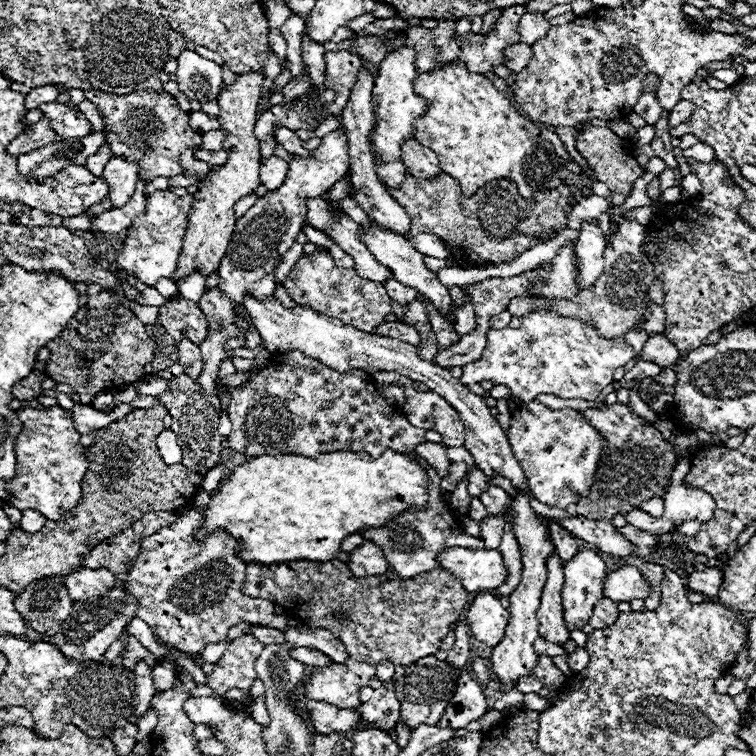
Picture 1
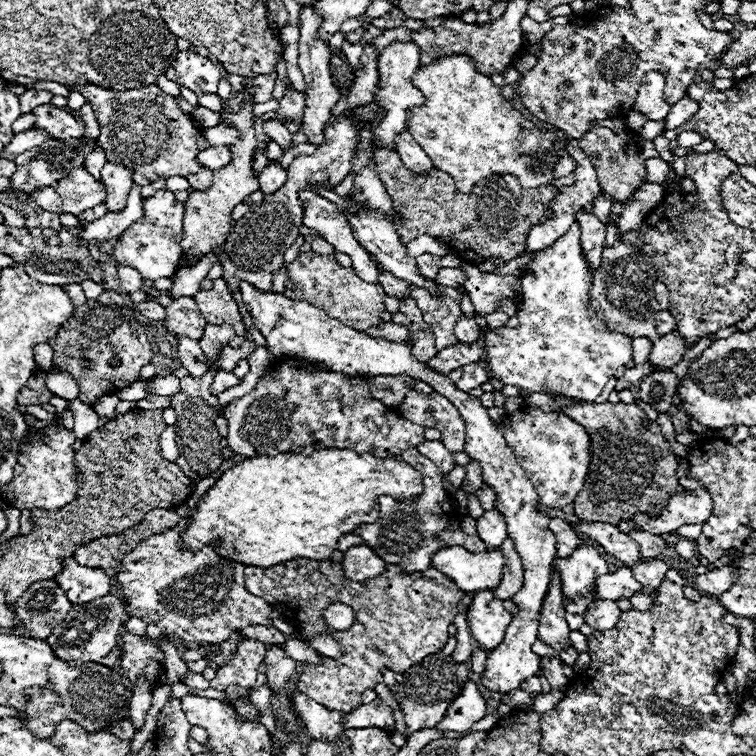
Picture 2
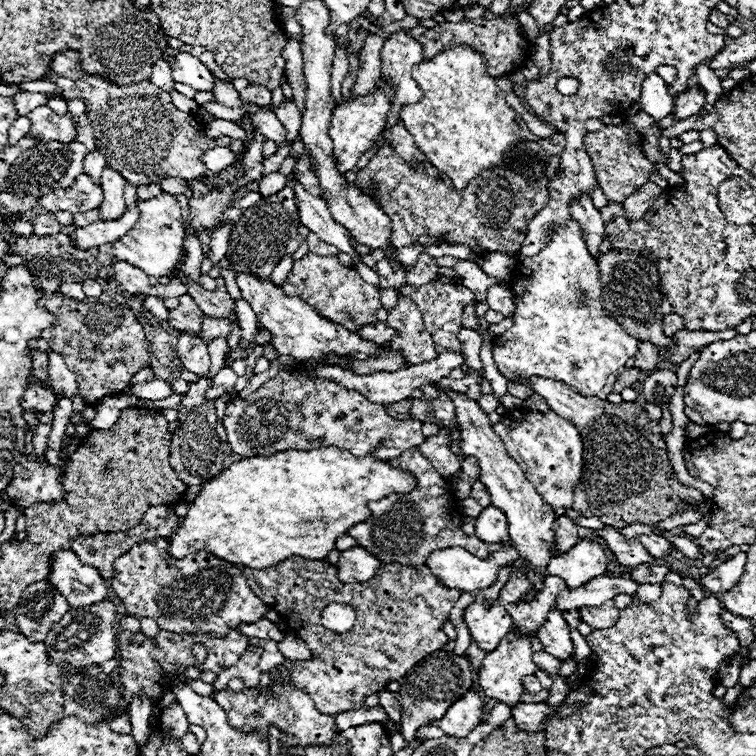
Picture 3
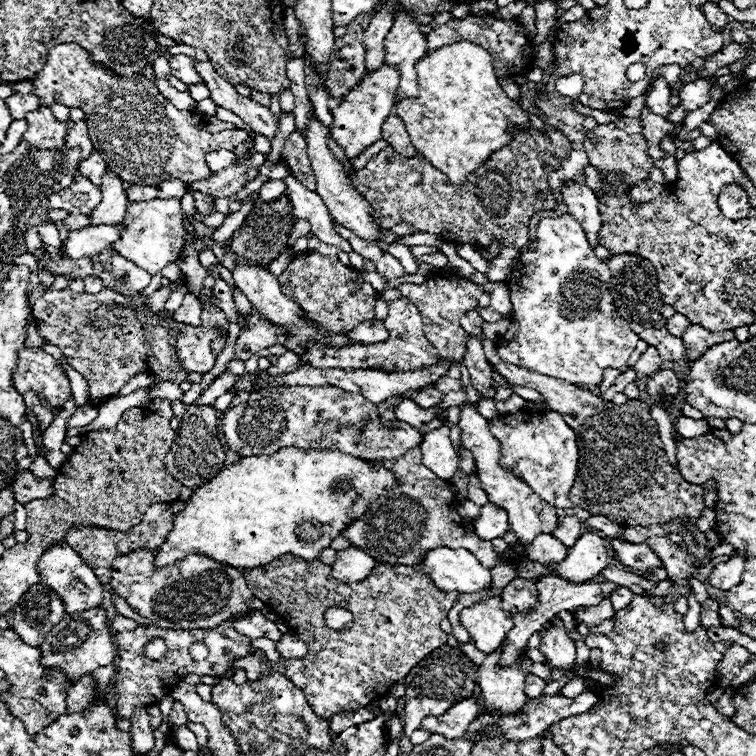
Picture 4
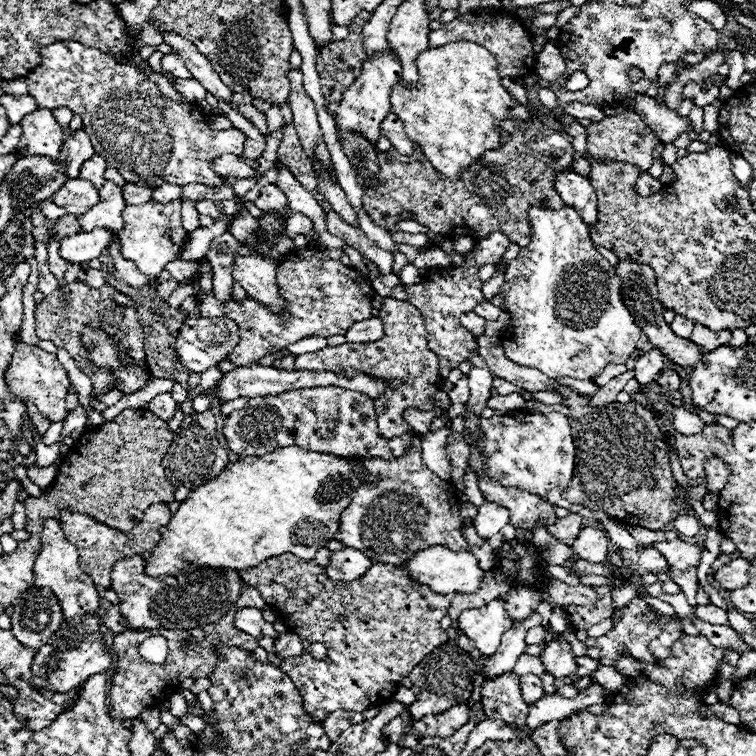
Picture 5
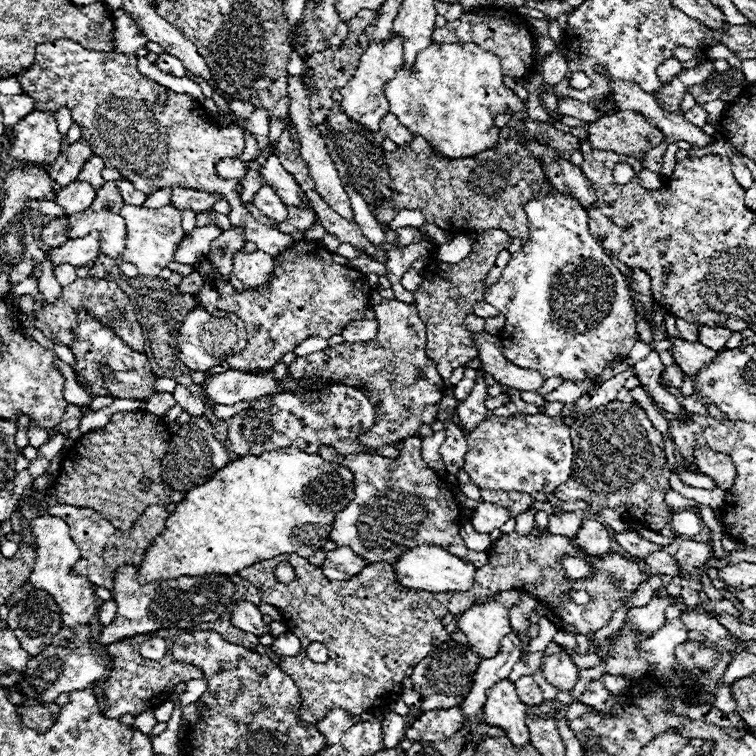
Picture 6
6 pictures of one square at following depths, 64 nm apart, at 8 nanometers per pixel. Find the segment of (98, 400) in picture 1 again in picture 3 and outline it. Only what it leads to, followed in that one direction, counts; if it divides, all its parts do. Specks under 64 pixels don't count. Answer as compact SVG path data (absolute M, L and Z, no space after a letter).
M122 394L104 396L96 404L98 414L90 422L90 428L92 430L110 430L112 422L116 422L120 418L120 412L126 410L126 408L130 408L130 406L138 406L138 402L140 402L140 398L136 398L136 396L122 396Z

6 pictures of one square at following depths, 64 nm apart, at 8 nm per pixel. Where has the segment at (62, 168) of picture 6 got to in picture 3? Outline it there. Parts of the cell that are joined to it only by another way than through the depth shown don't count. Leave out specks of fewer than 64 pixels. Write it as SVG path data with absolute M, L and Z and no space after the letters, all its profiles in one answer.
M88 114L78 116L74 122L76 122L76 138L74 138L74 140L82 142L82 144L86 146L86 150L92 152L92 150L96 148L96 144L94 144L94 130L92 130L92 126L90 126Z

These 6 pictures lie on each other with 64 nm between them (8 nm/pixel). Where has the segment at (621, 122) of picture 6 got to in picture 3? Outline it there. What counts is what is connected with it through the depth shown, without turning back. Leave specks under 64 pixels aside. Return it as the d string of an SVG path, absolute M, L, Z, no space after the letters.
M624 122L620 126L602 126L596 132L588 132L584 138L584 148L596 172L596 180L610 202L624 202L634 188L646 184L652 172L652 162L642 152L642 136L634 124Z

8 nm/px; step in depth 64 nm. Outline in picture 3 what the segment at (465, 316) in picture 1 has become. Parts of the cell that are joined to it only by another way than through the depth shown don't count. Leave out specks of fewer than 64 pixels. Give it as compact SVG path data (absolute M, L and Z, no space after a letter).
M462 328L458 334L458 340L462 342L462 352L466 358L466 368L474 370L480 378L484 378L484 366L480 360L480 348L482 348L482 338L476 330Z

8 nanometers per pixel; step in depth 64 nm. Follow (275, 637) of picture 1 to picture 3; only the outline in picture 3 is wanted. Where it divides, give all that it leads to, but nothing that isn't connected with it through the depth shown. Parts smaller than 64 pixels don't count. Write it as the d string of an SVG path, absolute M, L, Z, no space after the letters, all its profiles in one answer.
M260 618L258 622L252 622L252 624L240 624L236 630L250 638L264 638L274 642L280 642L284 638L284 632L280 632L278 626L266 618Z

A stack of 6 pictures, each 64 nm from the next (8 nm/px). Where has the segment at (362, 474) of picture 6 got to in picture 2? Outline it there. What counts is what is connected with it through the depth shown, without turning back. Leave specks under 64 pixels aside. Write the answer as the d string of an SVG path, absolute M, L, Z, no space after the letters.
M408 448L400 456L402 462L408 462L418 472L422 472L422 486L424 492L418 498L410 500L396 500L396 498L378 498L380 506L380 518L376 524L360 524L352 534L360 536L362 542L372 548L386 564L398 564L406 572L422 572L430 568L430 558L436 550L448 548L448 546L462 546L474 554L486 552L486 544L478 540L478 536L468 536L460 530L462 514L458 512L458 506L454 506L454 500L448 496L448 492L442 486L442 474L438 468L422 456L416 448Z

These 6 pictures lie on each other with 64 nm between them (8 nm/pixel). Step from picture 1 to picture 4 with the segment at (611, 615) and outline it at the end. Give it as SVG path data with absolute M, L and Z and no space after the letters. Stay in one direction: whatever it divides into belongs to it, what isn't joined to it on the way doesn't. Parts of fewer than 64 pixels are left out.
M602 600L602 604L591 607L580 607L574 610L574 618L578 624L584 624L588 628L598 626L602 620L610 618L610 614L614 614L614 608L610 604L610 600Z

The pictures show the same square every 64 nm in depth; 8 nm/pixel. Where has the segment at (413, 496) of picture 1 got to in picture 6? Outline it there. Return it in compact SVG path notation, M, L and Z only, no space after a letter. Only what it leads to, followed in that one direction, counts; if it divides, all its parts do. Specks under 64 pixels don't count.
M280 448L262 456L244 456L222 466L206 484L192 488L176 504L164 522L164 530L154 538L144 552L144 560L138 570L142 584L170 580L178 576L202 576L202 574L226 574L234 576L242 568L256 562L270 560L280 554L298 554L308 558L320 550L332 532L332 522L338 510L352 502L352 474L348 468L330 464L318 454L306 454L298 448Z

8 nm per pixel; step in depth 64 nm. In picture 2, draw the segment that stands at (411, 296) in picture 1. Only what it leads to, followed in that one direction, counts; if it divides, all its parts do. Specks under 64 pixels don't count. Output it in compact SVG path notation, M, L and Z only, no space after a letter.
M380 270L380 276L378 276L378 284L384 288L386 294L390 296L396 296L396 298L408 298L408 282L402 280L402 278L396 278L394 274L390 274L388 270Z

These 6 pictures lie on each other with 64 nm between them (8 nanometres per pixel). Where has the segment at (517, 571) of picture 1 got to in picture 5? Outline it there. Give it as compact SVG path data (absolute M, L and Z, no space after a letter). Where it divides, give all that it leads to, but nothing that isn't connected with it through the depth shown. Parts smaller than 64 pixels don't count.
M514 586L510 590L510 600L506 602L506 610L510 612L510 618L514 622L524 622L526 618L530 618L532 612L536 612L540 602L542 596L538 590L528 586Z

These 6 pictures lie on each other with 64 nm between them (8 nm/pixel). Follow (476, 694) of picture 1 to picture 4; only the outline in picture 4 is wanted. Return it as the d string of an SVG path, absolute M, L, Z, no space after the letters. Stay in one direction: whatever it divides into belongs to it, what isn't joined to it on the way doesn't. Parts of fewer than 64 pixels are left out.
M470 698L462 700L462 704L454 704L454 708L450 708L450 712L444 712L442 716L428 716L426 720L422 720L420 728L446 738L460 738L462 734L466 734L466 728L474 718L478 718L478 704L474 702L474 698Z

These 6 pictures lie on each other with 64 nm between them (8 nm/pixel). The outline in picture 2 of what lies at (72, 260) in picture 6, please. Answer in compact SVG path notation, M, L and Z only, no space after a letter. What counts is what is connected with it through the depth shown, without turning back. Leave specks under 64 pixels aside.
M132 186L128 200L126 200L126 208L118 214L108 212L102 218L86 224L80 232L78 238L82 242L106 242L110 238L118 238L122 236L138 218L142 218L142 196L140 196L140 186Z

